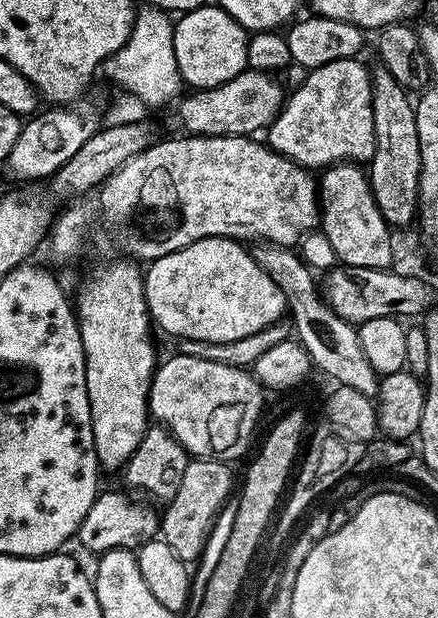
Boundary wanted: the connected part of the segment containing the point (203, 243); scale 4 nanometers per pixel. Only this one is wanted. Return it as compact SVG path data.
M229 236L201 238L181 250L173 250L173 254L150 261L145 268L143 289L154 327L179 340L232 344L237 338L249 338L249 334L257 334L270 324L282 321L288 311L287 297L277 282L257 266L250 251L240 241Z

